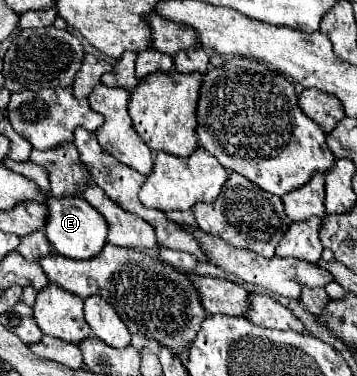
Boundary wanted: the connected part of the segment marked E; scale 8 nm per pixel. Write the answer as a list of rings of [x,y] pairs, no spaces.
[[[49,197],[47,207],[49,207],[49,219],[45,225],[45,235],[59,255],[65,255],[75,261],[87,261],[95,255],[99,255],[99,249],[103,249],[107,243],[109,227],[105,223],[105,219],[85,199],[81,199],[81,197],[63,197],[63,199]]]

